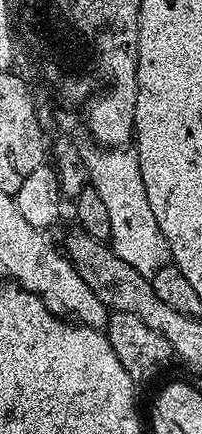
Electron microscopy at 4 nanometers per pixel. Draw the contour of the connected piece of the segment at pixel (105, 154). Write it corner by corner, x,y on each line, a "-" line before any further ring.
91,144
88,150
82,151
83,163
87,166
89,185
95,189
97,196
109,212
111,236
109,245
129,268
152,276
161,267
171,262
171,249
157,225
157,216
149,208
149,196
145,196
145,180
141,180
139,157
131,148
104,148

